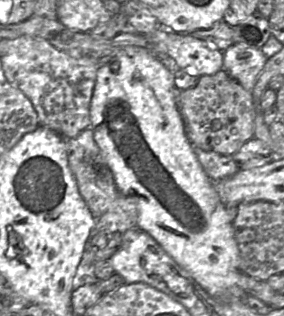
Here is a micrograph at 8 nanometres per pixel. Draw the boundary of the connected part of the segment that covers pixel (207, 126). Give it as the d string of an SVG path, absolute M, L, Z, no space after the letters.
M224 70L201 76L195 87L178 92L179 110L189 128L189 140L194 146L232 156L254 137L255 107L252 94Z

